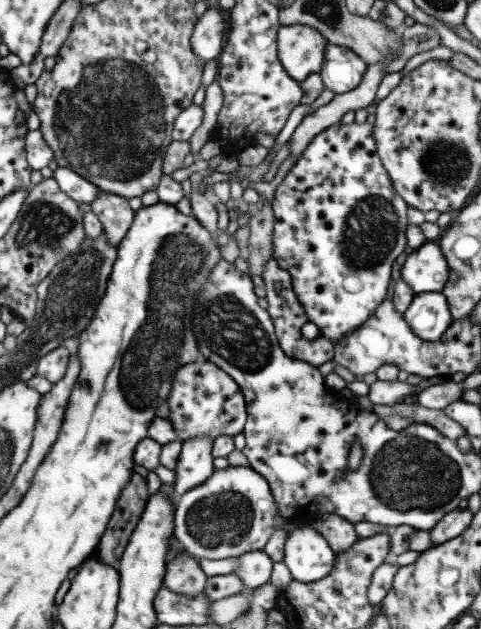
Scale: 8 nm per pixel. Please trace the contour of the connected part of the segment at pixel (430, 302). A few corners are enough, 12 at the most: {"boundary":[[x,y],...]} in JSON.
{"boundary":[[441,292],[415,294],[402,314],[421,341],[441,339],[453,321]]}

